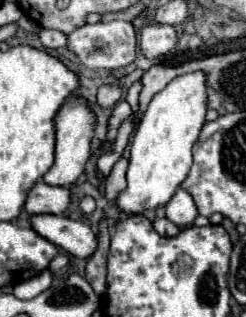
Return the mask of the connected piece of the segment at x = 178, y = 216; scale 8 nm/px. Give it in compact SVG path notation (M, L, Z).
M178 189L166 205L166 217L172 223L176 223L180 229L184 229L194 223L196 215L198 215L198 211L196 211L196 205L192 203L192 197L188 195L188 191Z

